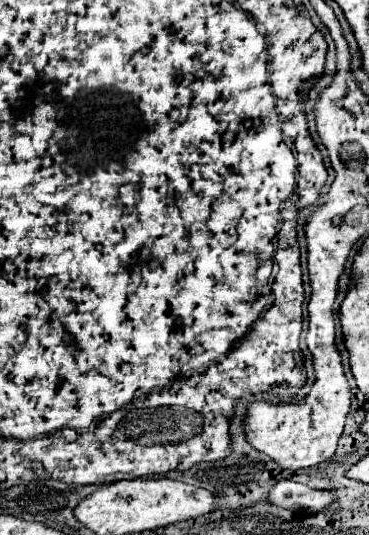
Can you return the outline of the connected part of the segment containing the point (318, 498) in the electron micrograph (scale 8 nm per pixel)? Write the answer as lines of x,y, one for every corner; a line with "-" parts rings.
291,479
275,483
271,489
271,503
285,507
285,509
311,509
321,511
331,505
333,491
315,491
303,483
295,483

